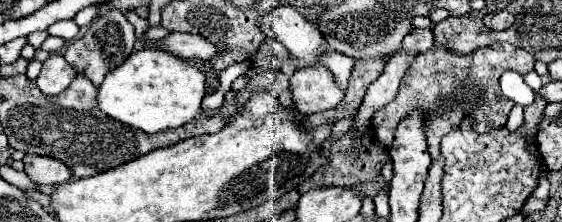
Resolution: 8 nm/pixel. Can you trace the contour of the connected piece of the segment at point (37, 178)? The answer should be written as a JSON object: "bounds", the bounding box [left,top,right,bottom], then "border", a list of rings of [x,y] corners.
{"bounds":[24,154,74,184],"border":[[[38,154],[24,156],[24,172],[28,174],[30,180],[38,184],[60,184],[72,180],[74,176],[64,162],[54,160],[50,156],[38,156]]]}

